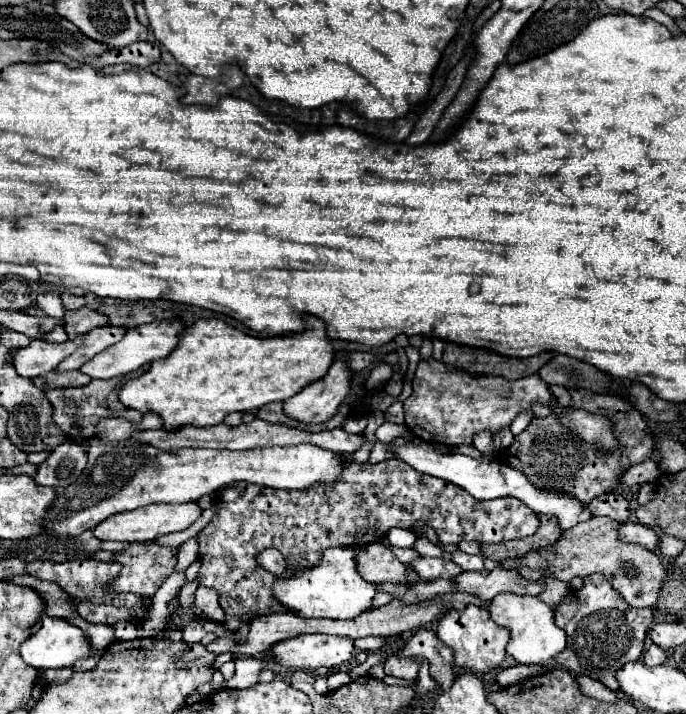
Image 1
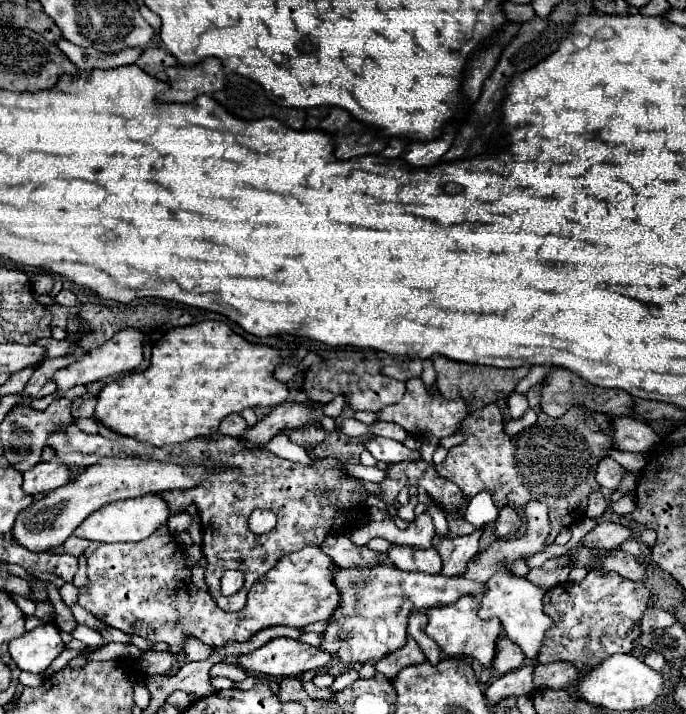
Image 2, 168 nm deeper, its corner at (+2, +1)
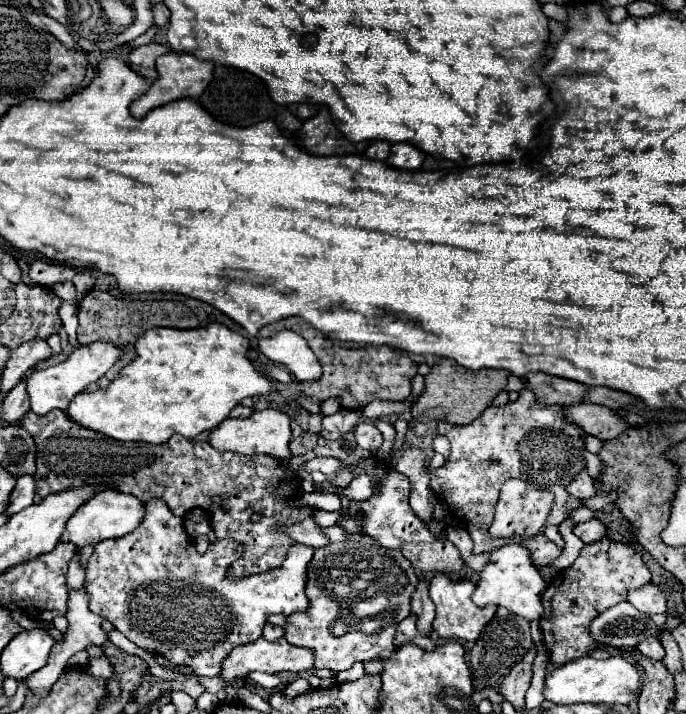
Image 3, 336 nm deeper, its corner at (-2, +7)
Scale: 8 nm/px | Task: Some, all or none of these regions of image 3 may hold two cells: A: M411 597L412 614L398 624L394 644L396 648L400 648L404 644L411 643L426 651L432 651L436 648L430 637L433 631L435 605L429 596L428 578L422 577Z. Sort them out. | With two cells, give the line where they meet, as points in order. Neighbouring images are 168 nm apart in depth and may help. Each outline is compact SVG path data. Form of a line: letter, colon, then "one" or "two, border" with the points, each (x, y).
A: two, border (411, 615), (416, 618), (414, 625), (424, 635), (429, 637)

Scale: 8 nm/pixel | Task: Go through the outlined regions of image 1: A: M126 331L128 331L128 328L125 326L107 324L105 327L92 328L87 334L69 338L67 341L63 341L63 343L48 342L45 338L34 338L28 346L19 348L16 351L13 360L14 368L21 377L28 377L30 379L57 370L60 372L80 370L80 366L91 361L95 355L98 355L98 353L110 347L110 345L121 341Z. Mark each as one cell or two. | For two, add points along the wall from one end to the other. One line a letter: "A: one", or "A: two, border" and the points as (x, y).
A: two, border (85, 335), (81, 345), (57, 369)

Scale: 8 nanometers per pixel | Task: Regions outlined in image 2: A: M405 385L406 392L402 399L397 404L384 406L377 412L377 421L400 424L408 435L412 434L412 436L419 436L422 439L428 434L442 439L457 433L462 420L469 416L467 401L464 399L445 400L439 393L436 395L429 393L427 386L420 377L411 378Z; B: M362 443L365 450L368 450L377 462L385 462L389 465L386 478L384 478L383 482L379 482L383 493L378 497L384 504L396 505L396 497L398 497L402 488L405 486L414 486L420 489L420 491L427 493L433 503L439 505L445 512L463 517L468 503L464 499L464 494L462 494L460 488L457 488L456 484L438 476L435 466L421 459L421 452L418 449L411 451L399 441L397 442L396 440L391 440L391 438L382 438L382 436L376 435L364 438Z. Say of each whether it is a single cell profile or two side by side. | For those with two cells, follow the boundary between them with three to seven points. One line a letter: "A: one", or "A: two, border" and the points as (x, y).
A: one
B: two, border (420, 459), (404, 460), (389, 465)

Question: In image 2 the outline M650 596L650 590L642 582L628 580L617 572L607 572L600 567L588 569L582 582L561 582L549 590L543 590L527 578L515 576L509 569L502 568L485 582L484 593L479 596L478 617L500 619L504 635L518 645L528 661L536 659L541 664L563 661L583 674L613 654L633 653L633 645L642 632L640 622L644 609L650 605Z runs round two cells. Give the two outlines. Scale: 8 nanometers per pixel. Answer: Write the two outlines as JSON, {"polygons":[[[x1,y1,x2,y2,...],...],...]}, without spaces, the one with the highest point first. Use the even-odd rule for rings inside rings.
{"polygons":[[[596,567,588,569,582,582,557,583,545,590,543,612,554,624,545,632,537,663,563,661,586,673,613,654,631,654,641,631,644,609,650,605,650,590,642,582,623,578,617,572]],[[509,569,496,571,485,582,483,595,479,596,478,617,484,620,500,619,504,635,522,650,528,661,537,659,542,648,545,632,552,628,554,621,543,612,545,590,529,582,527,578,515,576]]]}

